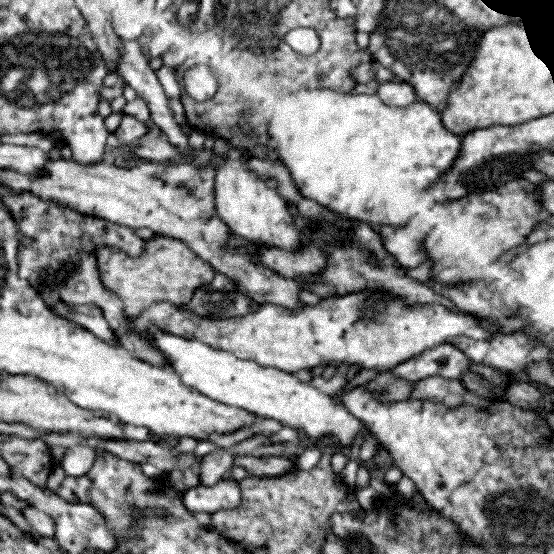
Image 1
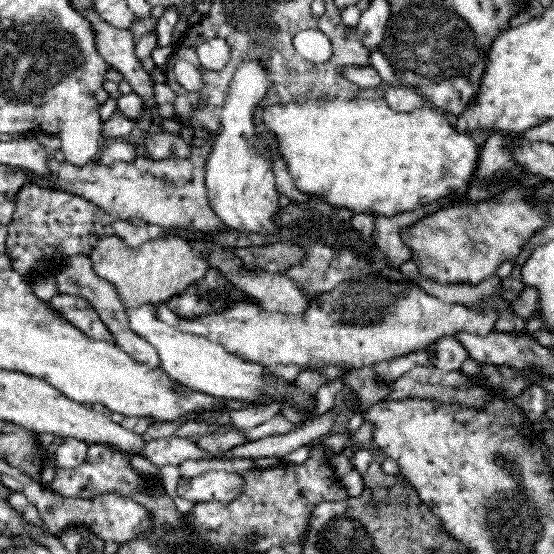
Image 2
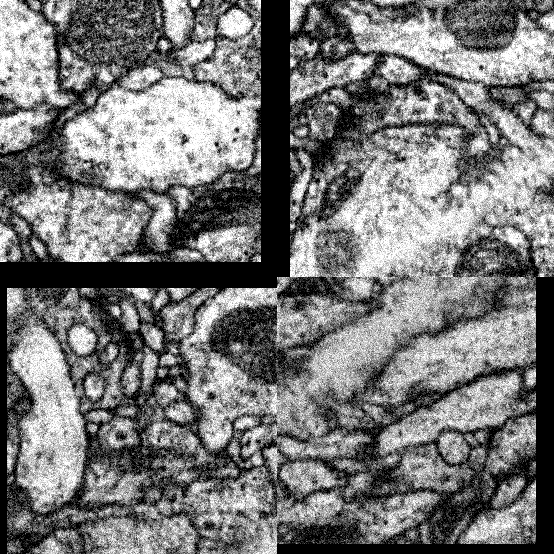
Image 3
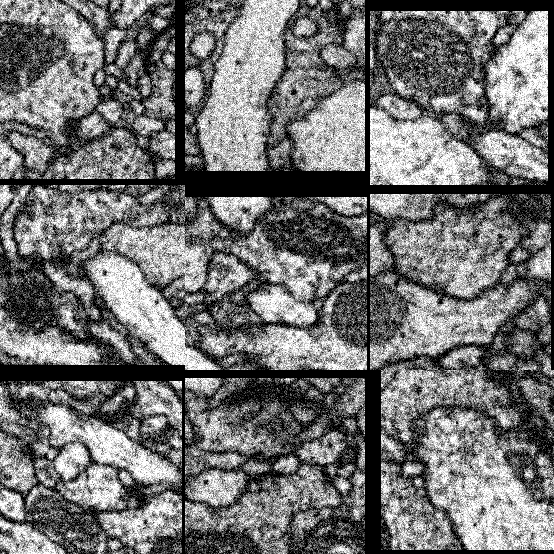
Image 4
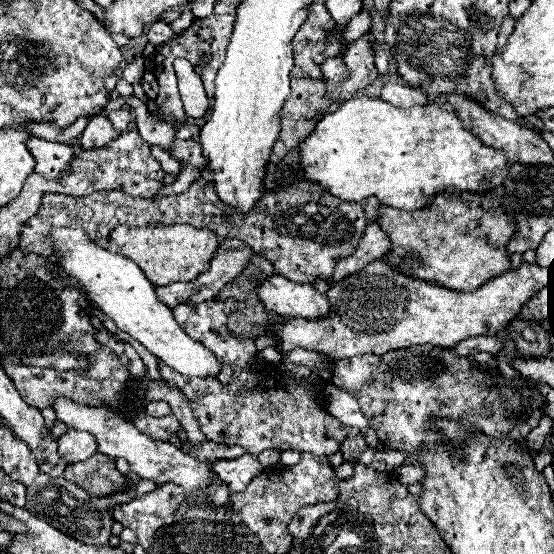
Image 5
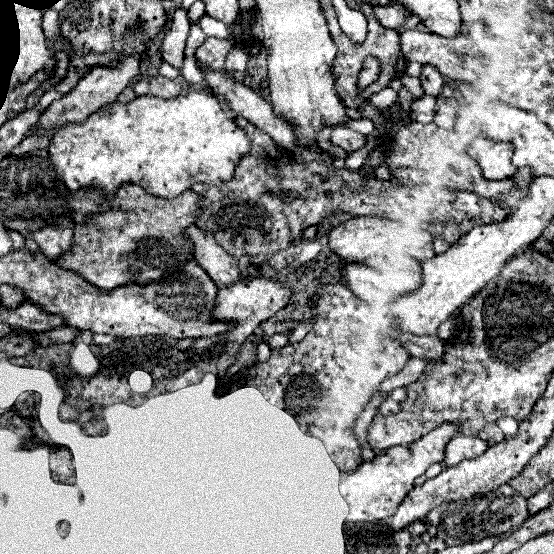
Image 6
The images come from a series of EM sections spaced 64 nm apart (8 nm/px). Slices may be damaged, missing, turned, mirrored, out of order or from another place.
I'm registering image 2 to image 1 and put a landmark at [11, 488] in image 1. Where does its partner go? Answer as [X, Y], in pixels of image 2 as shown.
[2, 481]

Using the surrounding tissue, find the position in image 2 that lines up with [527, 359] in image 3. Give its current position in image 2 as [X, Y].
[0, 365]

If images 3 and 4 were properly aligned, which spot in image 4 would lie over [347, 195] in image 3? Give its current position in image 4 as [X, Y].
[515, 473]

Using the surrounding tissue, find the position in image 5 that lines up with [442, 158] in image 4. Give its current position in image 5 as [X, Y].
[448, 147]

